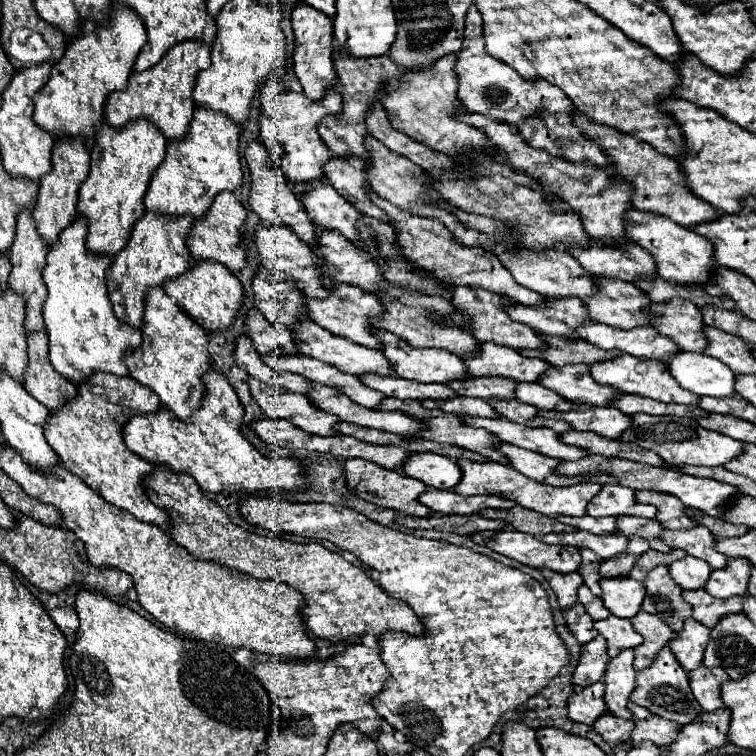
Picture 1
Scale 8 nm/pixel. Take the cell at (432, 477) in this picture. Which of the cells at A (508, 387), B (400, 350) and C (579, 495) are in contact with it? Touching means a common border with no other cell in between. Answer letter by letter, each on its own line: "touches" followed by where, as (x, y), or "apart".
A: apart
B: apart
C: touches (460, 474)

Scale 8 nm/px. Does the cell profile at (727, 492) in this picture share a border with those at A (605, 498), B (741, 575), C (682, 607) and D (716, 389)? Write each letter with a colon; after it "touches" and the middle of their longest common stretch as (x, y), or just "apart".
A: touches (626, 486)
B: apart
C: apart
D: apart

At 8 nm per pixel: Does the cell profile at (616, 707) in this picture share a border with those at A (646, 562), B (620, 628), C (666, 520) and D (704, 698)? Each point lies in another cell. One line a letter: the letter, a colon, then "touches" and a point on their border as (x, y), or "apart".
A: apart
B: touches (619, 651)
C: apart
D: apart

